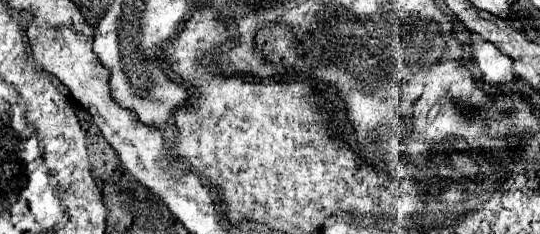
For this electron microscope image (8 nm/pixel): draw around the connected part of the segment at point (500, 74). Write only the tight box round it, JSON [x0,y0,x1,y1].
[469,32,519,86]

